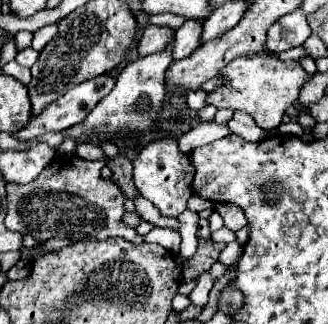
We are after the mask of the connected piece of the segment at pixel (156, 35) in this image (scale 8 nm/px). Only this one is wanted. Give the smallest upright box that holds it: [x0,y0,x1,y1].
[137,25,175,55]

